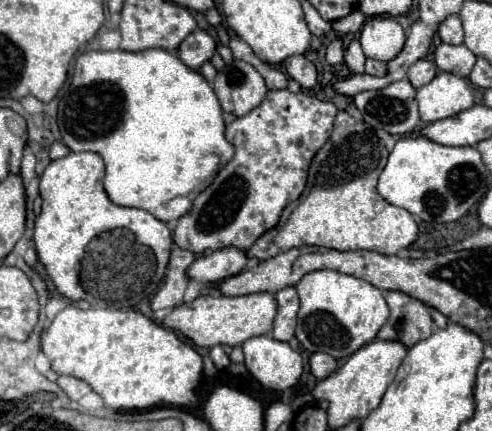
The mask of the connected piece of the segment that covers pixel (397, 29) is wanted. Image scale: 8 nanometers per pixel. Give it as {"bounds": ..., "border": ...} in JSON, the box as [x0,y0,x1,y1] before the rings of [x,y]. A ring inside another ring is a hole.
{"bounds":[360,16,404,62],"border":[[[376,16],[372,20],[366,20],[360,32],[360,44],[366,58],[382,62],[392,60],[402,50],[404,42],[404,28],[390,16]]]}

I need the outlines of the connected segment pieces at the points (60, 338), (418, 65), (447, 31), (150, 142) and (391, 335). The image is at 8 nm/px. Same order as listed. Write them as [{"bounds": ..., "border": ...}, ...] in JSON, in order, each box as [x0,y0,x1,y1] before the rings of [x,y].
[{"bounds":[40,308,202,410],"border":[[[64,308],[40,334],[52,370],[86,380],[112,410],[192,406],[202,376],[202,358],[170,328],[134,310]]]},{"bounds":[408,60,436,88],"border":[[[418,60],[408,68],[408,80],[414,88],[420,88],[424,84],[428,84],[434,76],[436,76],[436,64],[428,62],[428,60]]]},{"bounds":[438,14,464,44],"border":[[[456,14],[444,18],[438,26],[438,34],[442,38],[442,42],[446,44],[462,44],[462,38],[464,38],[464,32],[462,32],[462,22]]]},{"bounds":[58,48,234,222],"border":[[[148,48],[144,52],[84,52],[76,58],[70,82],[70,108],[58,110],[58,126],[64,144],[74,152],[96,152],[104,158],[104,188],[118,206],[142,208],[162,222],[184,216],[197,195],[212,182],[221,157],[233,157],[234,147],[224,138],[220,102],[206,78],[188,68],[178,56]]]},{"bounds":[376,292,432,348],"border":[[[388,292],[386,302],[390,308],[390,318],[380,328],[376,338],[400,340],[410,348],[418,340],[424,340],[432,334],[432,318],[424,302],[404,292]]]}]

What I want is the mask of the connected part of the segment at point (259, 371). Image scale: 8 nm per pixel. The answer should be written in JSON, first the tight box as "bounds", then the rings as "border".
{"bounds":[242,334,302,390],"border":[[[270,334],[248,338],[242,344],[244,364],[264,388],[288,390],[298,384],[302,376],[302,356],[292,350],[288,342],[274,340]]]}

